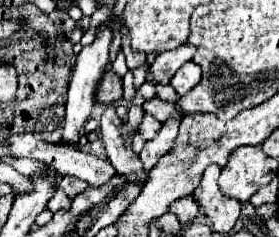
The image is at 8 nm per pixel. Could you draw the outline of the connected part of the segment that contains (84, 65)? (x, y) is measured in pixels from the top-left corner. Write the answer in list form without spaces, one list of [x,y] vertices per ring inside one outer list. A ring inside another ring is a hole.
[[[99,25],[97,31],[99,31],[97,39],[89,47],[83,47],[83,51],[77,55],[77,63],[75,63],[75,67],[71,71],[69,91],[67,91],[67,101],[65,101],[67,115],[65,115],[65,127],[63,127],[63,135],[61,135],[61,143],[59,145],[77,145],[79,143],[79,129],[85,125],[85,121],[91,115],[91,109],[95,105],[95,87],[97,87],[103,71],[107,69],[109,43],[113,39],[113,33],[103,25]]]

